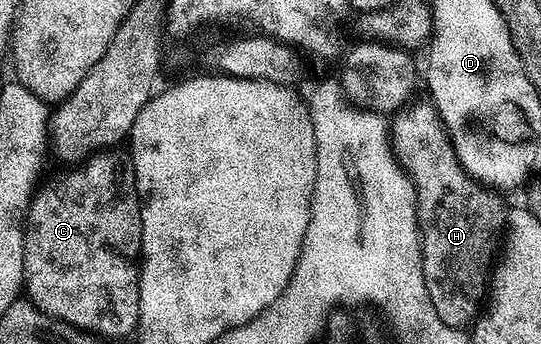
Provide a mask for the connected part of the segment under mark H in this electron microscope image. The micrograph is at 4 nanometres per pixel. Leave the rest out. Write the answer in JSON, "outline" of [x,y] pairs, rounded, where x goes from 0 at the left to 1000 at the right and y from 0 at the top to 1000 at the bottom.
{"outline":[[[793,291],[760,294],[719,346],[717,416],[730,465],[762,523],[773,584],[773,706],[780,712],[780,788],[799,895],[821,942],[861,953],[885,922],[902,855],[917,730],[939,654],[939,599],[928,590],[922,555],[893,538],[854,485],[832,390],[810,317]]]}

